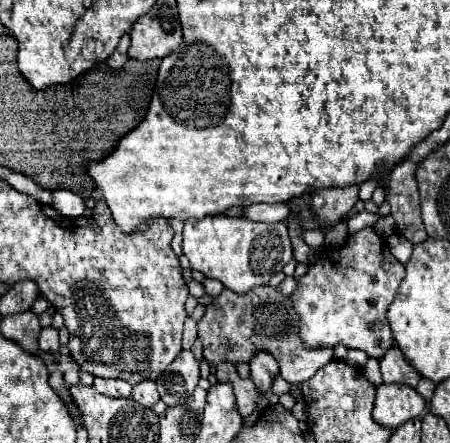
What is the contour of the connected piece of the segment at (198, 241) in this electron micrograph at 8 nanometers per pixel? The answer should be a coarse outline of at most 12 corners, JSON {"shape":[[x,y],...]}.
{"shape":[[188,219],[190,267],[236,293],[292,259],[284,221]]}

